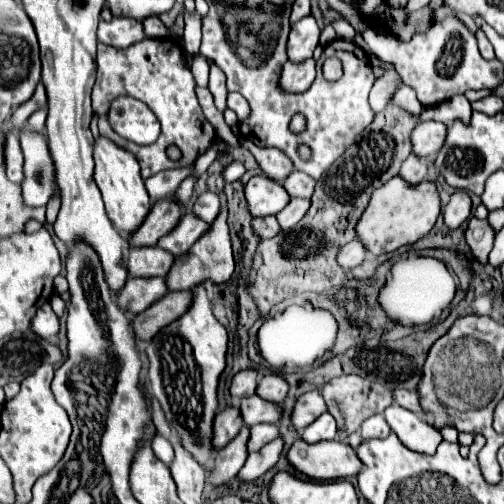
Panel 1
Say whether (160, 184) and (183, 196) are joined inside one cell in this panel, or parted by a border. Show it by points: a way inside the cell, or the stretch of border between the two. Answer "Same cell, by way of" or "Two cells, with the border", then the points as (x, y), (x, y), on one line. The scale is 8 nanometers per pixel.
Two cells, with the border (173, 197), (173, 195), (176, 193), (176, 190), (178, 190), (178, 188), (180, 187), (180, 184), (186, 178), (188, 178), (188, 176), (193, 175)

